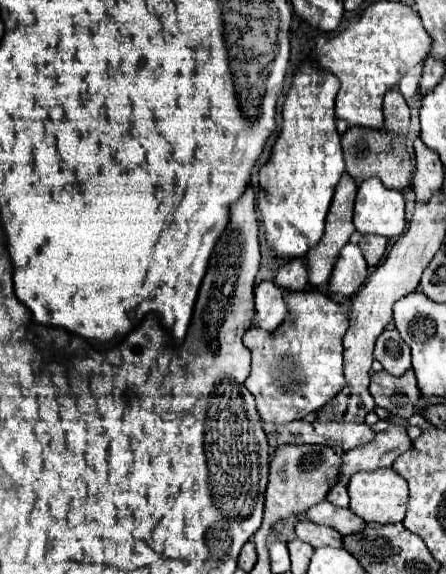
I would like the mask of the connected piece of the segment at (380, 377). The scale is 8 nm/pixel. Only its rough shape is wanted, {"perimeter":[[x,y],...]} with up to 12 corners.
{"perimeter":[[412,369],[402,377],[374,373],[376,405],[398,417],[412,413],[422,395]]}

